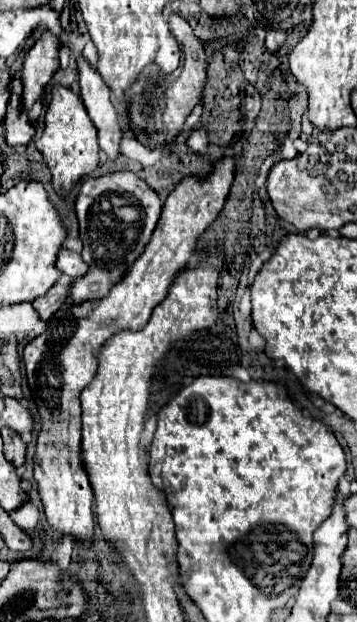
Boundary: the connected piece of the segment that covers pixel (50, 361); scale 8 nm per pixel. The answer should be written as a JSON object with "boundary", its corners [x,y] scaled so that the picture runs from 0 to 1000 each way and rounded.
{"boundary":[[[613,256],[580,285],[513,285],[468,317],[451,352],[401,410],[373,423],[345,452],[277,484],[238,484],[165,497],[126,532],[64,564],[76,613],[115,667],[115,696],[98,725],[98,773],[126,812],[126,828],[148,850],[193,857],[227,873],[261,860],[261,793],[227,738],[227,629],[272,603],[272,571],[283,558],[333,532],[389,532],[412,523],[429,497],[462,481],[485,449],[524,426],[552,381],[619,342],[653,294],[658,259]]]}

